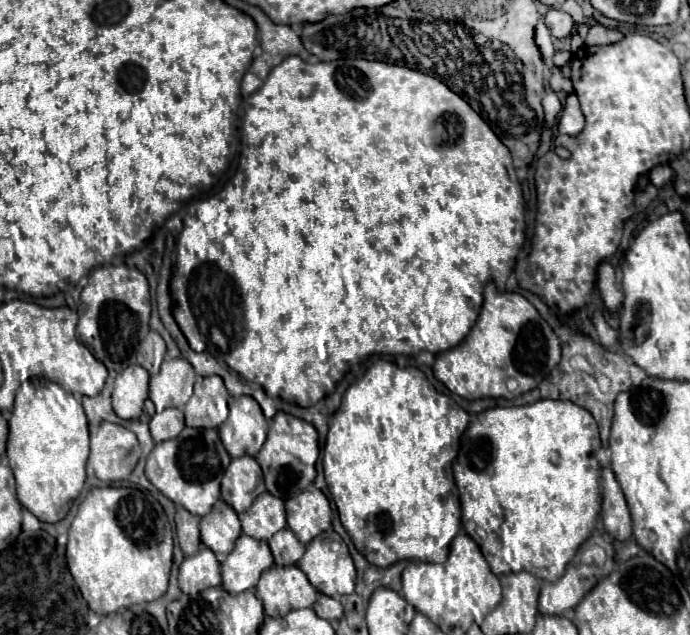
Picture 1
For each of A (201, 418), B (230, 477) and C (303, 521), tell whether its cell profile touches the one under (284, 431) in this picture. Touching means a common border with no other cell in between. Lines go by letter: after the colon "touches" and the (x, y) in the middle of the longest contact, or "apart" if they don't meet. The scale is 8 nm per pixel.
A: apart
B: touches (261, 472)
C: touches (299, 493)

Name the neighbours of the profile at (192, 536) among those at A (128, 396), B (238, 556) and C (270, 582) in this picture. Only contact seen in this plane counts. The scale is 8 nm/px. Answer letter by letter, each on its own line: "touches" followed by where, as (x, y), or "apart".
A: apart
B: apart
C: apart

